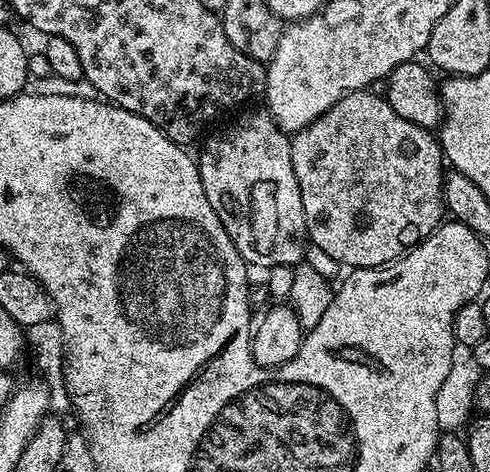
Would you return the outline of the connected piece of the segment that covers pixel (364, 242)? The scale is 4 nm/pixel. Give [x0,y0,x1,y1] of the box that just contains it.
[291,90,446,269]

